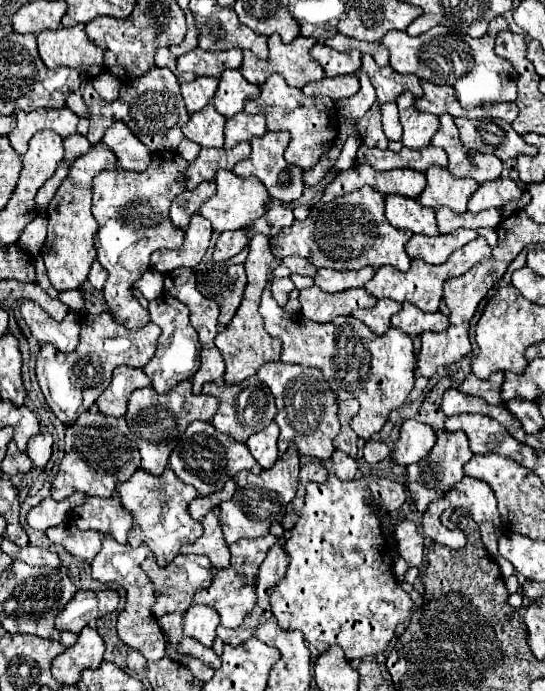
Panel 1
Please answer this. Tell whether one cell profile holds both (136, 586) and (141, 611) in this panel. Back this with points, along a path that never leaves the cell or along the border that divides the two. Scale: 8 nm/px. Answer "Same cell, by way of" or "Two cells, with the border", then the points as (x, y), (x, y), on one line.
Same cell, by way of (134, 600)

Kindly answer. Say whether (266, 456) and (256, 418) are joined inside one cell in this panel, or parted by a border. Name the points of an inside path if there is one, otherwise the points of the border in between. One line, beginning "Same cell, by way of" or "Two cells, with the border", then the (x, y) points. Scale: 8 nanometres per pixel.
Two cells, with the border (245, 443), (252, 435), (260, 432), (274, 421)

